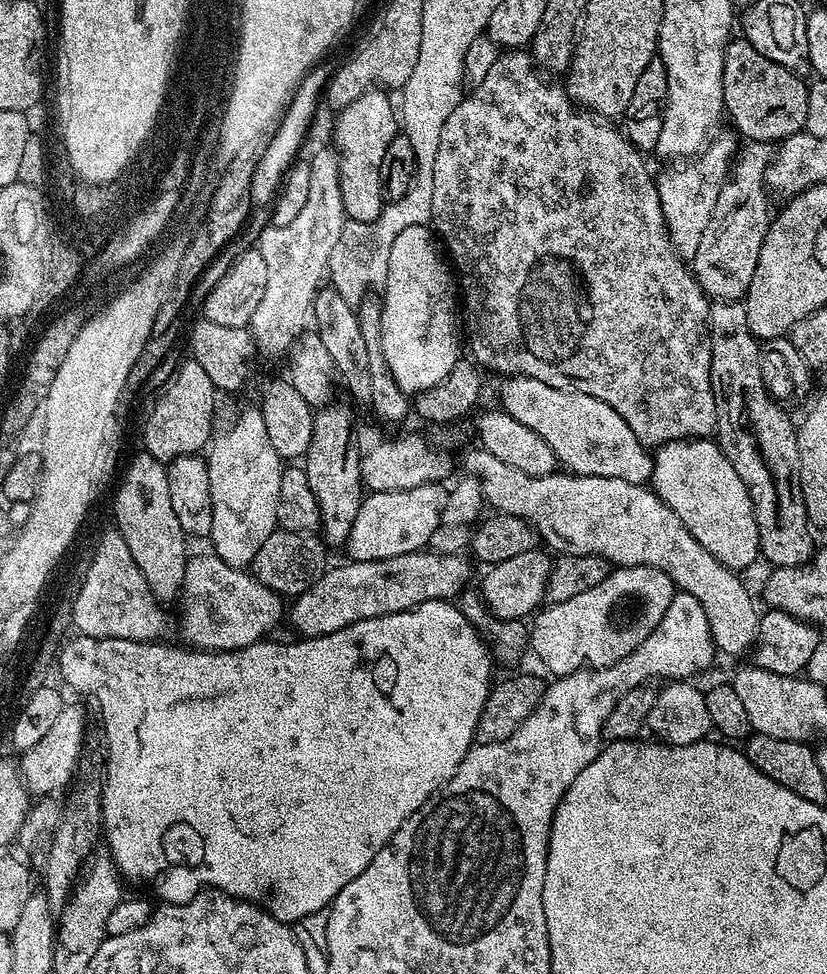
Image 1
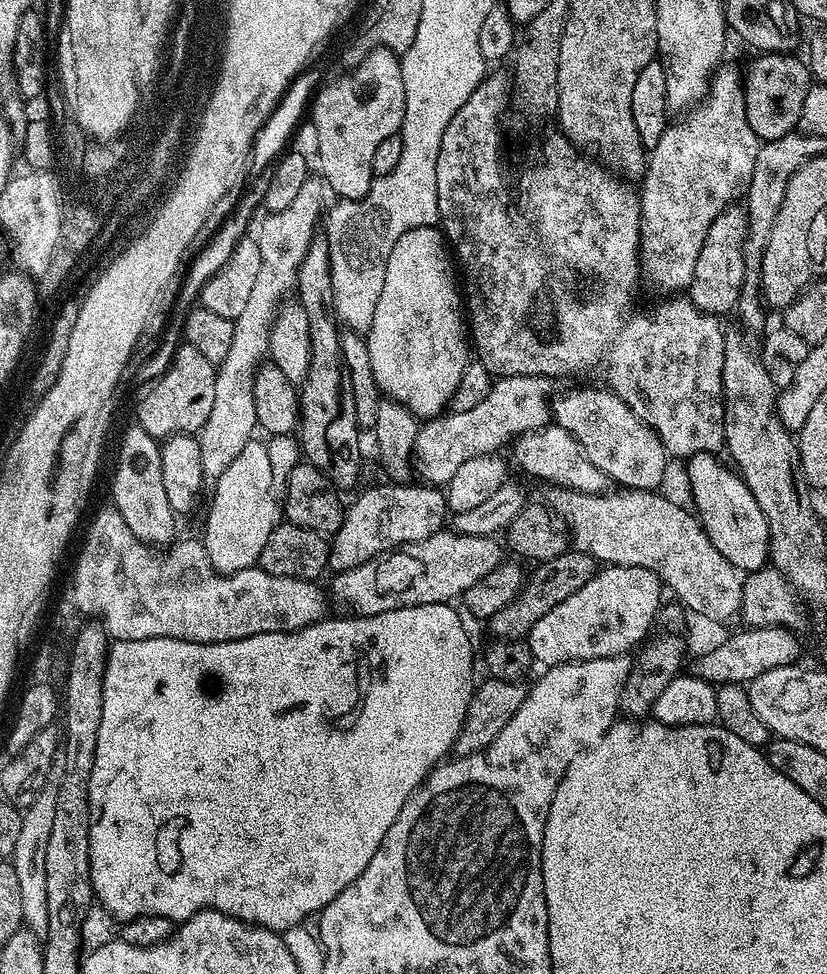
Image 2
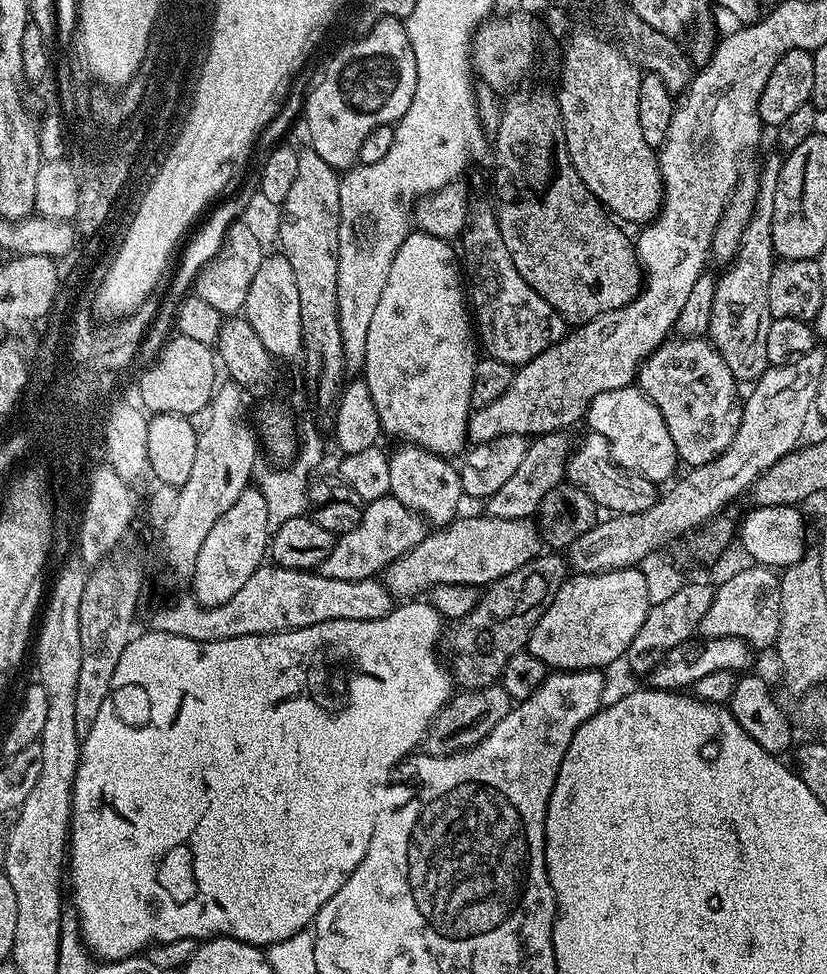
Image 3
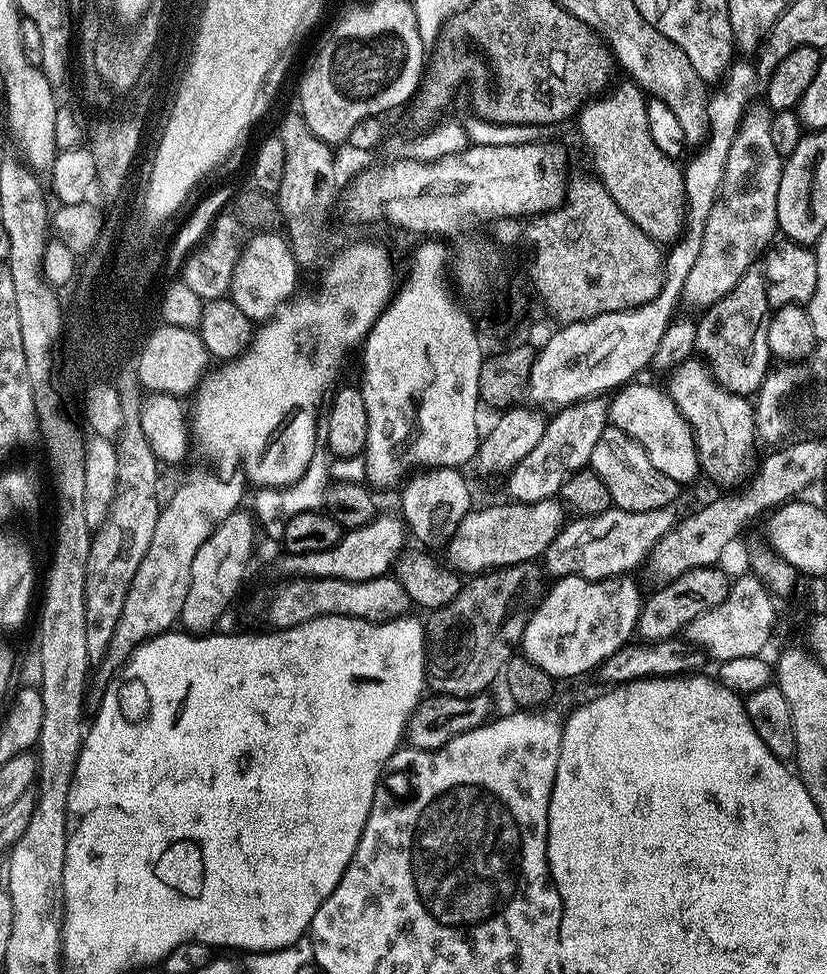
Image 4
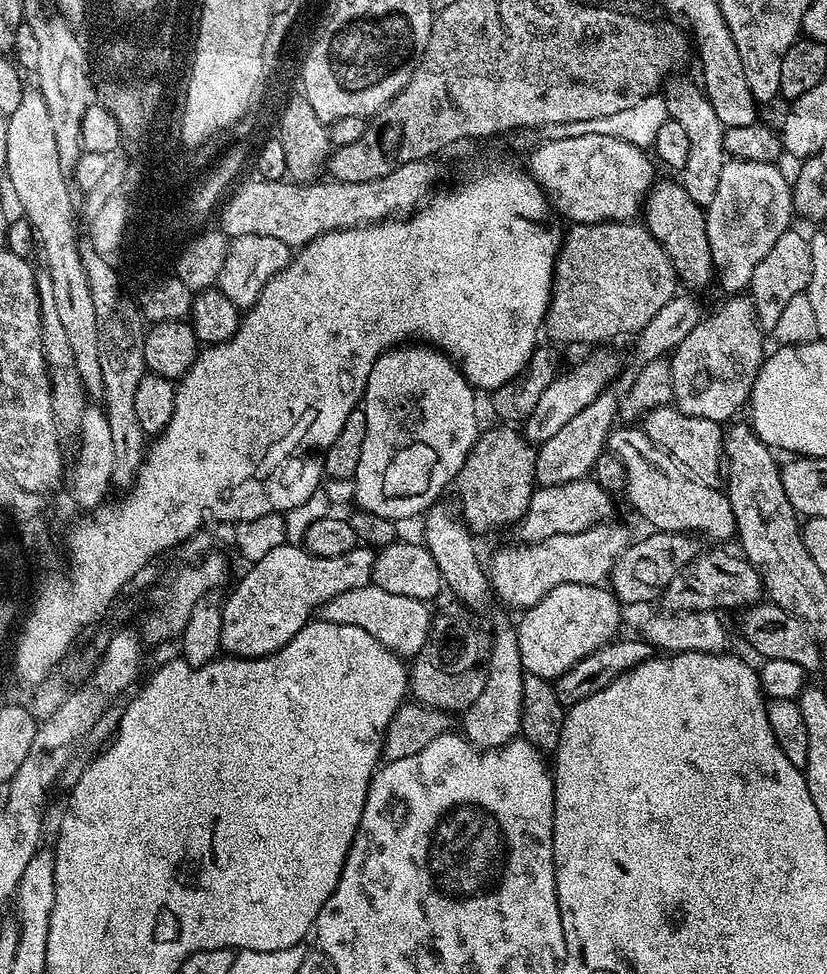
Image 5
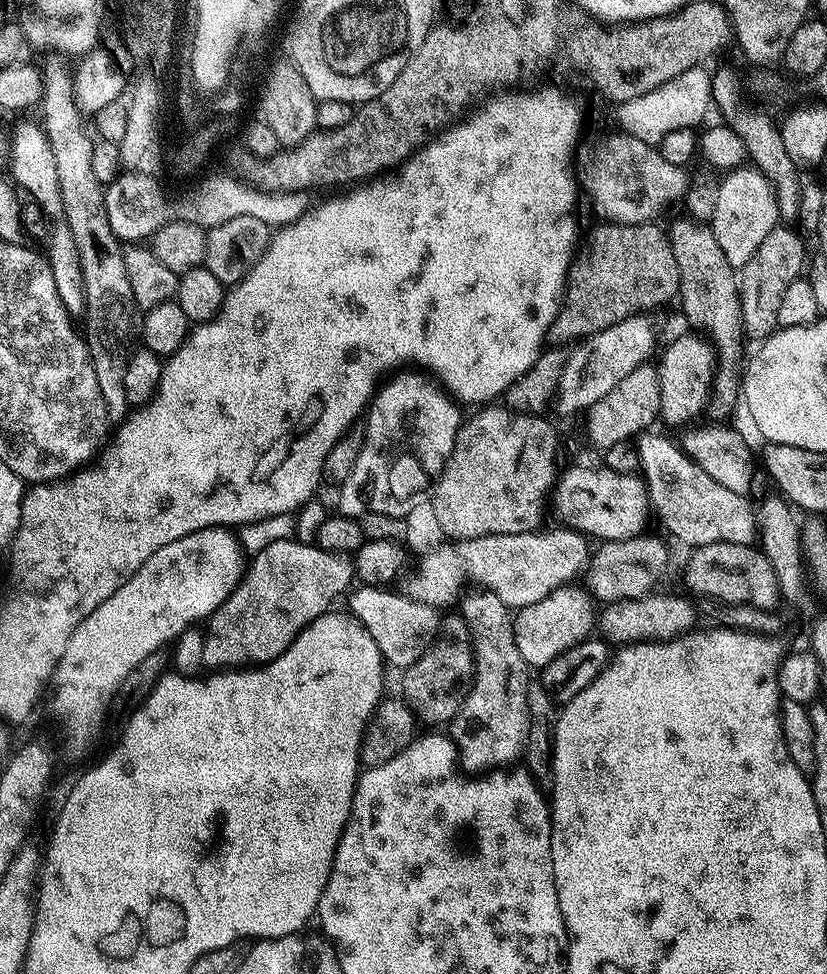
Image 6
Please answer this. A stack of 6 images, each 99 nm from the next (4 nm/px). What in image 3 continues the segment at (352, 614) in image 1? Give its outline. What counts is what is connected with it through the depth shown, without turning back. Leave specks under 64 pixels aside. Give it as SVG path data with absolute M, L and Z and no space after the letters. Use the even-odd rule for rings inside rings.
M487 514L463 516L444 527L437 527L433 536L432 533L425 535L418 546L384 569L382 583L391 596L416 598L419 592L427 593L440 584L487 586L541 555L542 541L531 519L494 518Z

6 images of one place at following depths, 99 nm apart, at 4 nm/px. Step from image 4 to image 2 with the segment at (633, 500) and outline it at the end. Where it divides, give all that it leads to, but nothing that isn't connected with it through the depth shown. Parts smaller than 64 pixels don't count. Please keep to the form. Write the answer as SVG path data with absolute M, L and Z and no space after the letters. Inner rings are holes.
M555 422L549 423L538 432L527 432L525 436L516 437L510 451L513 456L511 459L514 464L516 459L516 464L522 471L529 472L540 480L549 480L556 488L570 488L574 492L586 494L609 491L608 475L598 470L598 466L594 466L594 462L586 458L580 443Z

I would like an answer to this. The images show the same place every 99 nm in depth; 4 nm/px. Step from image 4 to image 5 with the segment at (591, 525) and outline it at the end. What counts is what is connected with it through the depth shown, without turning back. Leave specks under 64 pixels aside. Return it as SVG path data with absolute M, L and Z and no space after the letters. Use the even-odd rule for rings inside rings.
M616 523L596 524L578 534L558 534L537 544L516 542L513 548L498 549L492 556L492 568L490 564L493 593L499 599L501 596L509 609L523 610L534 607L550 594L550 590L563 584L603 585L609 579L616 559L634 540L634 536Z

